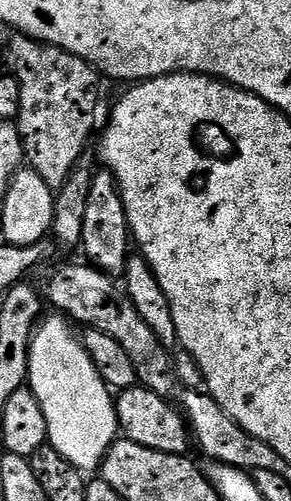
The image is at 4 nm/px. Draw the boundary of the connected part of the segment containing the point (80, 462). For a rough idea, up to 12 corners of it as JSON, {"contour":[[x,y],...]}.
{"contour":[[46,316],[27,388],[47,441],[89,475],[119,437],[78,330]]}

